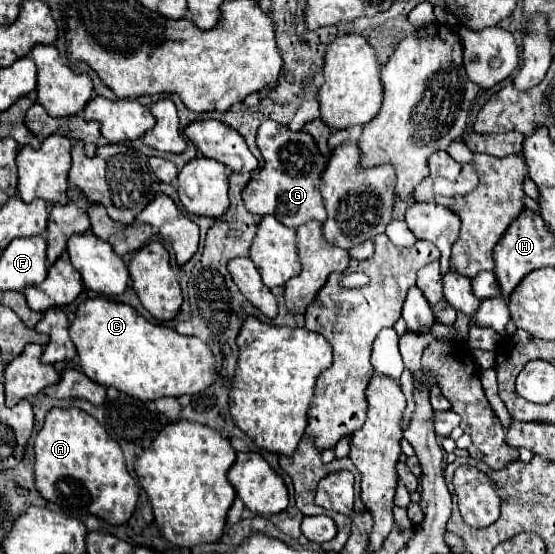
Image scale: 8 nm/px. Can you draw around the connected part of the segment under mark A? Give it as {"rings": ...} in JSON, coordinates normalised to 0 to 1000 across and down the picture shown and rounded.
{"rings":[[[94,736],[61,794],[61,863],[72,895],[105,910],[123,931],[169,928],[195,946],[223,946],[241,928],[249,877],[231,856],[216,805],[162,747],[144,736]]]}

